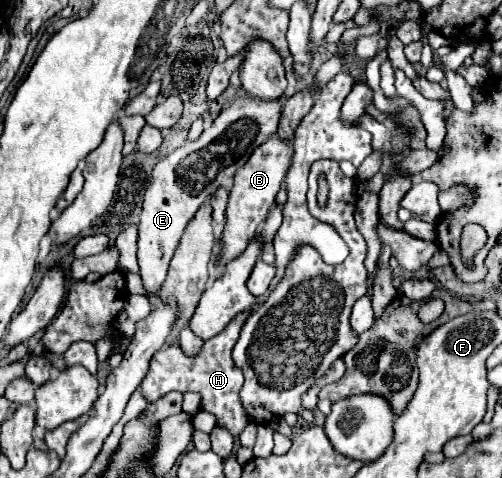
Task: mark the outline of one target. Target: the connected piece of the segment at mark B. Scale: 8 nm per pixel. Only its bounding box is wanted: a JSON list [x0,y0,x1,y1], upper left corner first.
[220,136,294,266]

